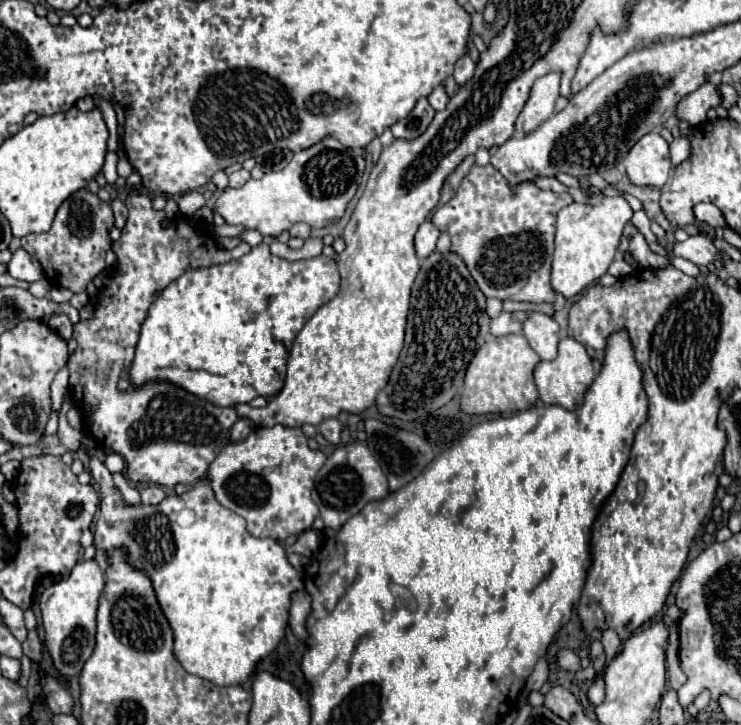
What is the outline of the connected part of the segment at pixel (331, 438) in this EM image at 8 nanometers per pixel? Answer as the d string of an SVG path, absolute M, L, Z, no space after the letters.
M325 419L321 425L319 425L319 431L321 435L325 437L327 443L331 445L339 445L339 435L341 435L341 423L337 419Z

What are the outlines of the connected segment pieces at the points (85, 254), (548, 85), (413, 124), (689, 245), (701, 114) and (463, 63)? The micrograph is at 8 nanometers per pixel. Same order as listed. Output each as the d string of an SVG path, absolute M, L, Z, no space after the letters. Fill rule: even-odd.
M79 189L59 207L53 227L47 233L31 233L21 239L21 247L35 257L51 285L67 287L73 293L85 291L87 283L93 281L105 269L105 253L111 249L109 229L113 227L113 211L109 203L103 203L97 195L87 189Z
M551 71L533 83L529 99L515 123L517 133L529 133L537 129L543 121L547 121L553 115L555 101L559 99L559 81L561 73Z
M421 97L417 101L417 105L413 107L413 111L403 121L397 121L391 127L391 133L395 139L415 139L421 133L425 133L425 129L433 121L433 117L435 117L433 107L429 105L429 101L425 97Z
M695 235L683 243L675 243L673 253L677 257L693 261L695 265L711 265L711 263L715 263L715 259L721 259L713 241L703 235Z
M713 83L701 85L697 91L687 95L679 105L677 105L677 117L689 121L691 125L701 125L705 123L705 115L711 107L721 105L721 93Z
M463 55L457 63L455 63L455 81L457 85L465 85L465 81L469 81L469 77L473 77L473 69L475 69L475 63L471 61L469 55Z

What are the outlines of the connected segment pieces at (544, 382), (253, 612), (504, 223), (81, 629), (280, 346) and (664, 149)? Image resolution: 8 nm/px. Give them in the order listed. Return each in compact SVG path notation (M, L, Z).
M563 337L559 341L559 355L555 361L541 361L535 367L535 385L539 391L539 397L545 405L561 405L569 411L575 411L583 405L583 397L589 389L589 385L595 379L595 365L589 359L585 347L577 343L571 337Z
M90 455L89 457L89 470L93 473L93 479L99 483L101 487L101 505L99 505L99 519L97 519L97 525L95 525L95 547L103 549L105 553L109 553L111 549L115 547L125 547L127 553L129 553L129 561L145 571L151 581L153 581L153 587L155 587L155 593L157 593L157 599L161 603L161 609L167 617L167 621L171 623L171 629L175 633L175 657L177 661L185 667L187 673L191 675L197 675L201 679L207 679L211 681L213 685L217 687L229 687L229 685L241 685L245 683L257 663L267 657L269 653L275 651L275 647L281 643L281 639L285 637L285 629L289 625L289 597L297 591L297 589L303 589L303 571L291 567L291 563L287 561L287 555L285 555L285 549L281 543L277 543L275 539L257 539L253 535L249 535L247 527L245 527L245 519L239 517L237 513L233 513L231 509L225 509L217 499L215 499L215 493L209 485L209 479L207 477L201 477L201 481L197 481L187 493L183 495L169 495L165 497L159 505L139 505L139 507L133 507L133 505L125 505L123 503L123 497L119 493L119 489L113 485L113 477L111 473L107 471L107 467L97 459L97 457Z
M473 165L471 171L461 181L455 195L441 207L435 209L431 221L441 231L447 231L451 237L451 253L457 253L475 283L479 285L485 297L511 299L511 301L529 301L529 303L553 303L555 291L551 287L551 257L553 257L553 239L555 239L555 217L565 207L571 205L573 197L569 193L541 191L533 181L517 183L509 187L505 177L493 165Z
M81 561L73 567L67 579L47 587L41 595L41 619L45 629L45 647L51 653L55 669L71 679L81 673L85 661L91 657L95 647L95 613L99 605L99 595L103 591L105 577L97 561Z
M267 243L221 265L187 269L177 281L169 283L151 305L151 315L147 315L141 327L135 363L131 365L131 381L139 387L149 379L167 379L217 407L249 403L255 397L271 397L279 393L285 383L285 367L293 339L309 317L339 293L339 281L335 259L319 255L303 261L285 261L273 255Z
M647 133L633 145L623 159L627 177L635 185L651 185L661 189L671 173L669 143L659 133Z

